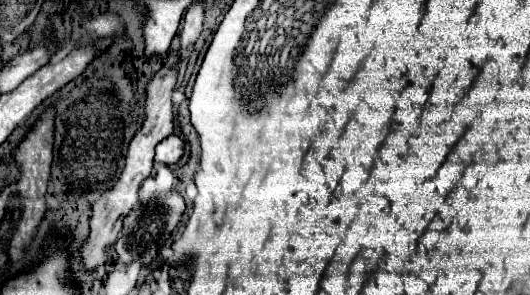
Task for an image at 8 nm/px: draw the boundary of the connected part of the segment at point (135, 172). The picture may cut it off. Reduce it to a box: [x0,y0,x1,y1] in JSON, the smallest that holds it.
[80,69,178,271]

